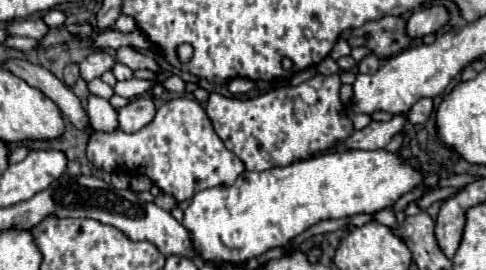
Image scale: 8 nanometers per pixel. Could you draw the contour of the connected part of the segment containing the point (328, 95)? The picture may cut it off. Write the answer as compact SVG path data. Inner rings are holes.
M316 75L298 87L280 87L266 91L254 99L224 97L220 93L210 93L206 113L214 123L214 129L222 143L244 163L246 171L266 171L278 165L290 165L300 159L308 159L308 153L324 153L328 145L336 145L354 133L352 119L344 113L340 101L340 77L338 75Z

